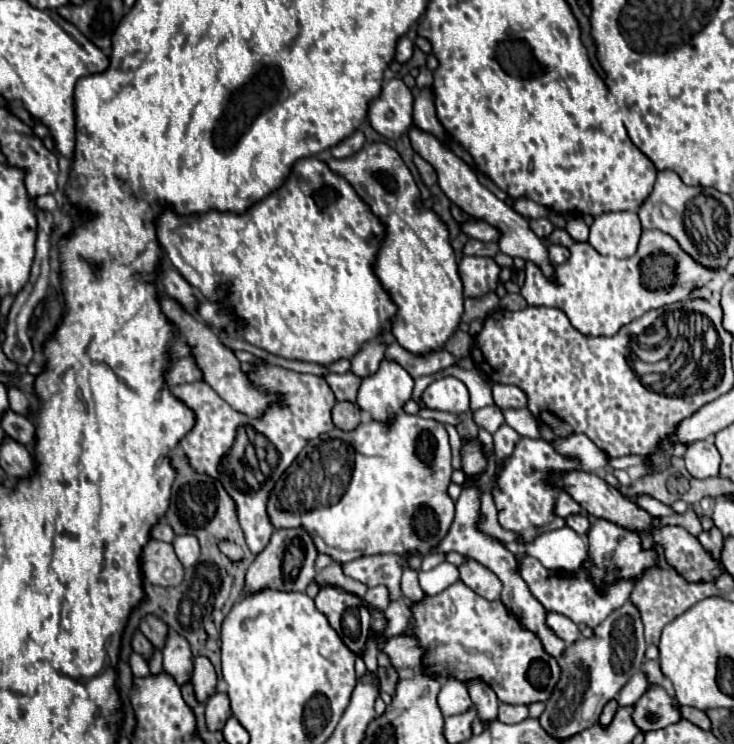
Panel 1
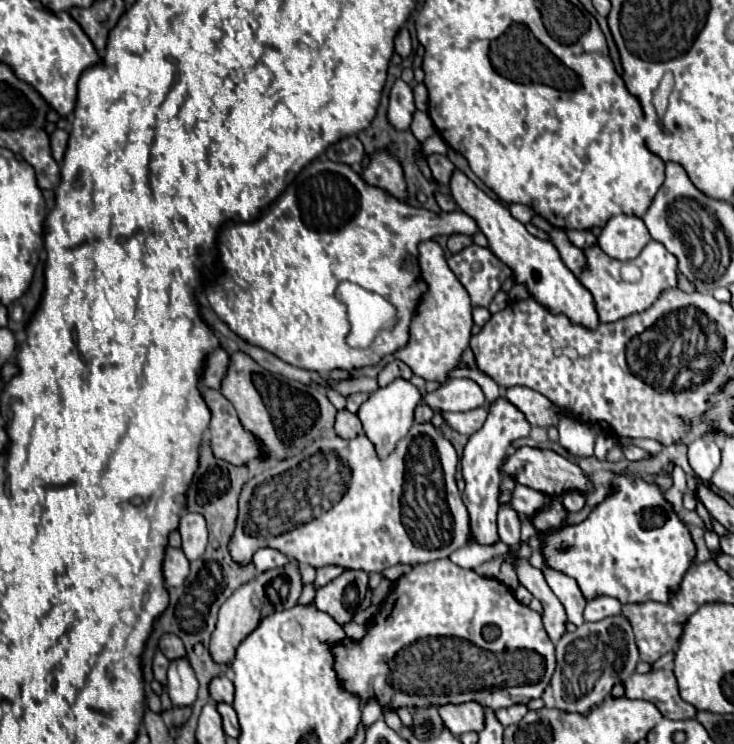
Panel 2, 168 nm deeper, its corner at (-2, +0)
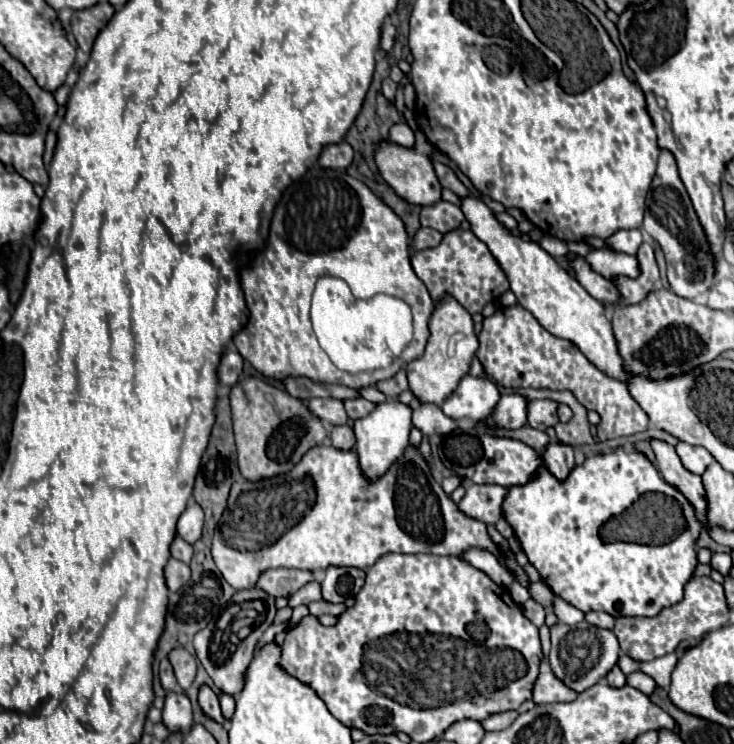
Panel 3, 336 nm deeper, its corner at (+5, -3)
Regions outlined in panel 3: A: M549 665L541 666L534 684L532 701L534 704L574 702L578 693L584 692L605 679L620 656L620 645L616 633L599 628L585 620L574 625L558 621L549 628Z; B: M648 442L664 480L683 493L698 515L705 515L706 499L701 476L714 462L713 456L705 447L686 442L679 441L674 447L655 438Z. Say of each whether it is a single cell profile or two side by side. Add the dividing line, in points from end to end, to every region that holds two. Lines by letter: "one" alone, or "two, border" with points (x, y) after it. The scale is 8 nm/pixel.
A: two, border (548, 665), (559, 678), (577, 693)
B: two, border (674, 447), (680, 461), (690, 471), (700, 476)

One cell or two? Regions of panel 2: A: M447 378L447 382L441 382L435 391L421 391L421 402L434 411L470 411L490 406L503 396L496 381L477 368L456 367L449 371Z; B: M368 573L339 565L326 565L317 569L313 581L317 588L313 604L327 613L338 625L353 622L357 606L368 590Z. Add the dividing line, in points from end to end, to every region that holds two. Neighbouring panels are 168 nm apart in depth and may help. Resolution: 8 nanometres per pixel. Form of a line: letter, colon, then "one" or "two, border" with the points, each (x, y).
A: two, border (448, 379), (452, 377), (469, 377), (481, 389), (484, 396), (483, 400), (486, 404)
B: two, border (346, 570), (331, 579), (317, 588)

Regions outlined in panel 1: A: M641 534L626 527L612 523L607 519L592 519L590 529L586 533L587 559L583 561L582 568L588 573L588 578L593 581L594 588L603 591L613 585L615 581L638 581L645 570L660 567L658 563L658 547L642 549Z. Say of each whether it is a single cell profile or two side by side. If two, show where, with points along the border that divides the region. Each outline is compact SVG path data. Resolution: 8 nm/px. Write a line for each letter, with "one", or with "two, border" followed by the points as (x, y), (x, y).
A: one

